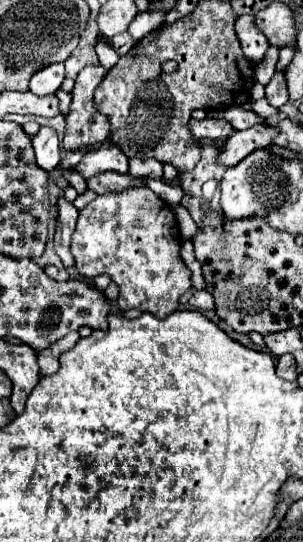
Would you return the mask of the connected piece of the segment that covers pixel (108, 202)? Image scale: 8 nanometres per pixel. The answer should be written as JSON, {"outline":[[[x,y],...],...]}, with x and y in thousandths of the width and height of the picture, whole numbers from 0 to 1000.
{"outline":[[[488,343],[409,351],[403,358],[356,354],[317,362],[277,387],[264,387],[251,424],[238,432],[238,472],[251,480],[251,494],[277,513],[310,513],[323,506],[356,506],[370,520],[389,524],[396,546],[389,565],[396,572],[436,572],[462,568],[469,576],[515,579],[528,587],[568,579],[594,565],[594,546],[634,531],[634,502],[607,487],[594,472],[594,424],[581,410],[574,387],[554,387],[548,373],[502,354]]]}

